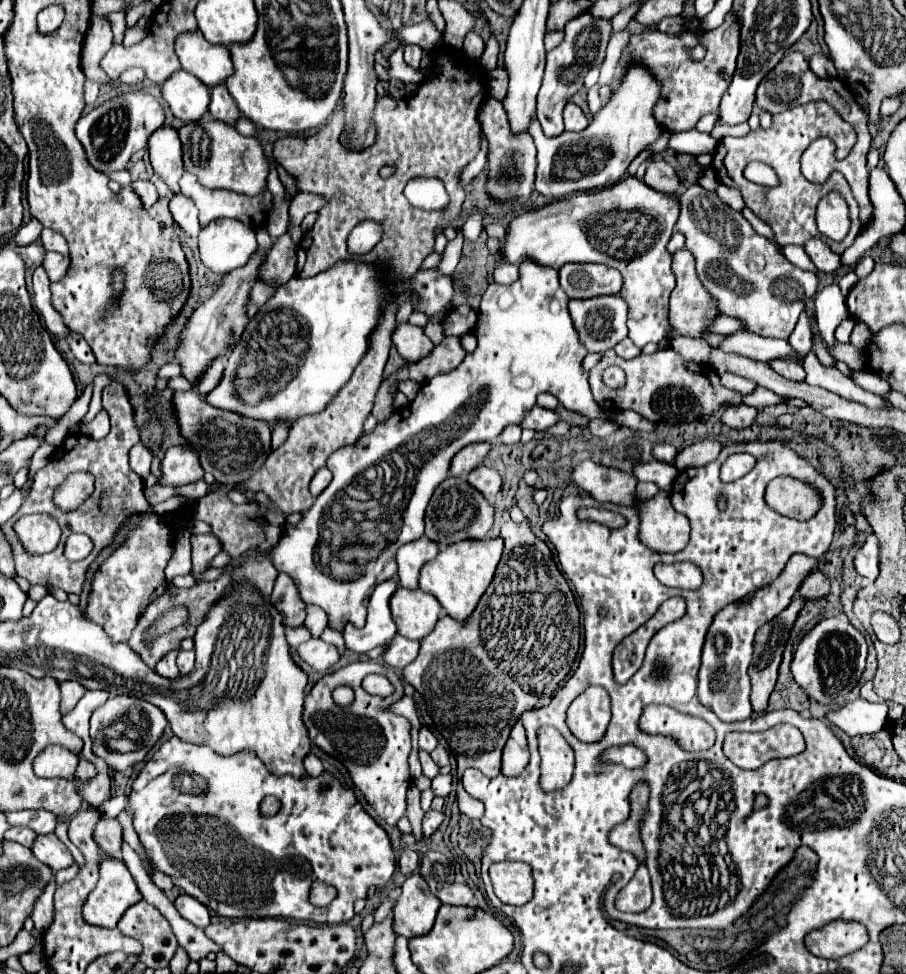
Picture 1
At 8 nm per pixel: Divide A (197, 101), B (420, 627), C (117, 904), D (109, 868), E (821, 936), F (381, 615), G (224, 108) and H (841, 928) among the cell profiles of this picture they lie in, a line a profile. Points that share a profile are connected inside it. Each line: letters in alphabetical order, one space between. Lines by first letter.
A
B
C D
E H
F
G

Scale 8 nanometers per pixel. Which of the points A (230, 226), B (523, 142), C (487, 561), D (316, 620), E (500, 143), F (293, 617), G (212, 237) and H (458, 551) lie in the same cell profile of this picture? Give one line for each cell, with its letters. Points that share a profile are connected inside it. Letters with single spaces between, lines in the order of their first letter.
A G
B E
C H
D
F

